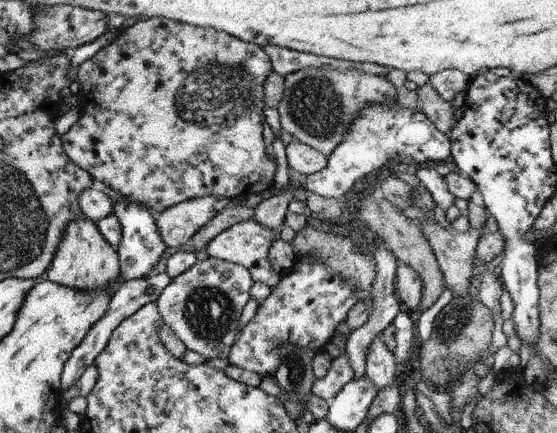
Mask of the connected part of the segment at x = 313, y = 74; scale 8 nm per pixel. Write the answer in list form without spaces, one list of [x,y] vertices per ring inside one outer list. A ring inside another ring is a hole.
[[[300,69],[283,78],[284,90],[276,110],[282,132],[289,133],[296,142],[308,145],[328,156],[342,141],[350,123],[366,105],[390,105],[396,102],[396,89],[386,77],[364,73],[360,69]]]

